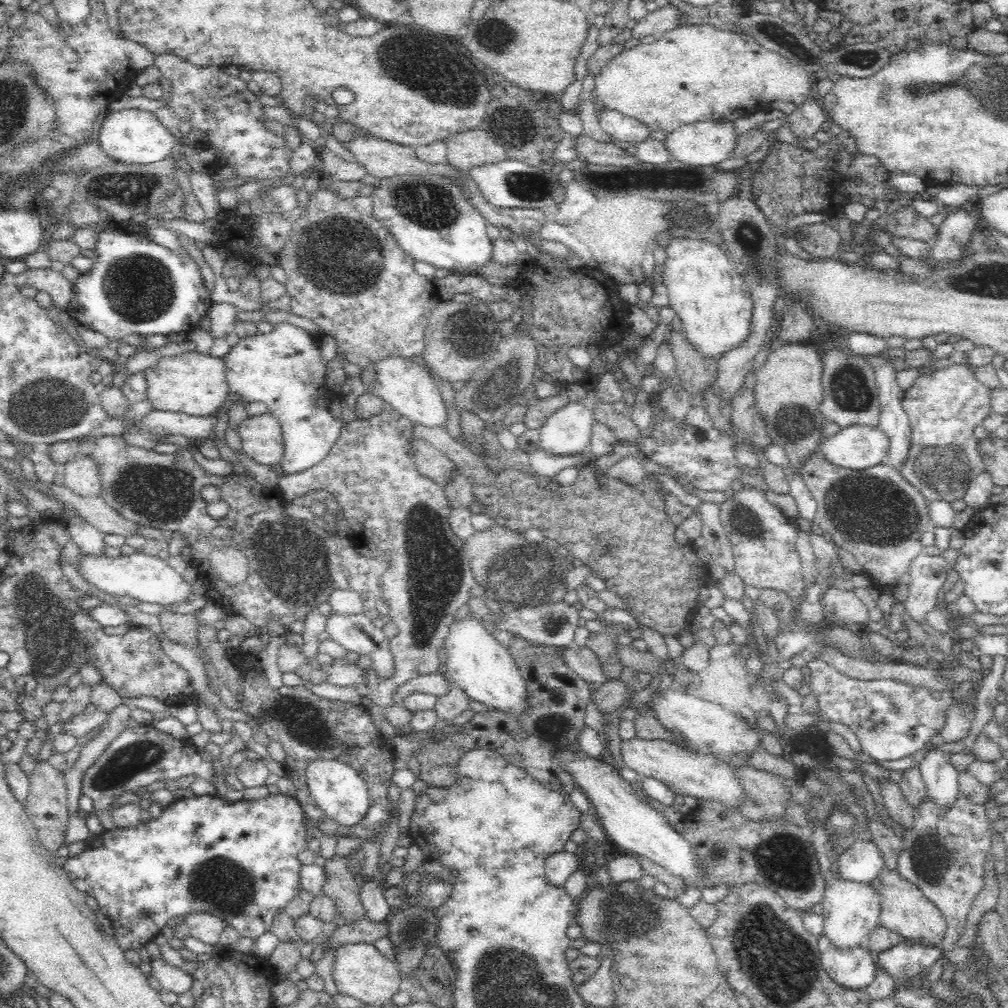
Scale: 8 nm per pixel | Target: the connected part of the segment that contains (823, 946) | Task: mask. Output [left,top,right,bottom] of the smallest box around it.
[817,934,877,991]

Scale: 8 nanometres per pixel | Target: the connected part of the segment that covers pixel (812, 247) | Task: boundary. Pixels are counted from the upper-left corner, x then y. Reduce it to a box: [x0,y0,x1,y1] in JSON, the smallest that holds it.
[795,222,841,259]

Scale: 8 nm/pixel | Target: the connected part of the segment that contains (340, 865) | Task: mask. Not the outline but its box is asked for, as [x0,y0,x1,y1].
[322,854,366,923]

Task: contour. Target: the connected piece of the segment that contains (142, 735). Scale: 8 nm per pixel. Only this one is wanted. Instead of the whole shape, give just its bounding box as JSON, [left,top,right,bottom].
[82,726,244,831]

